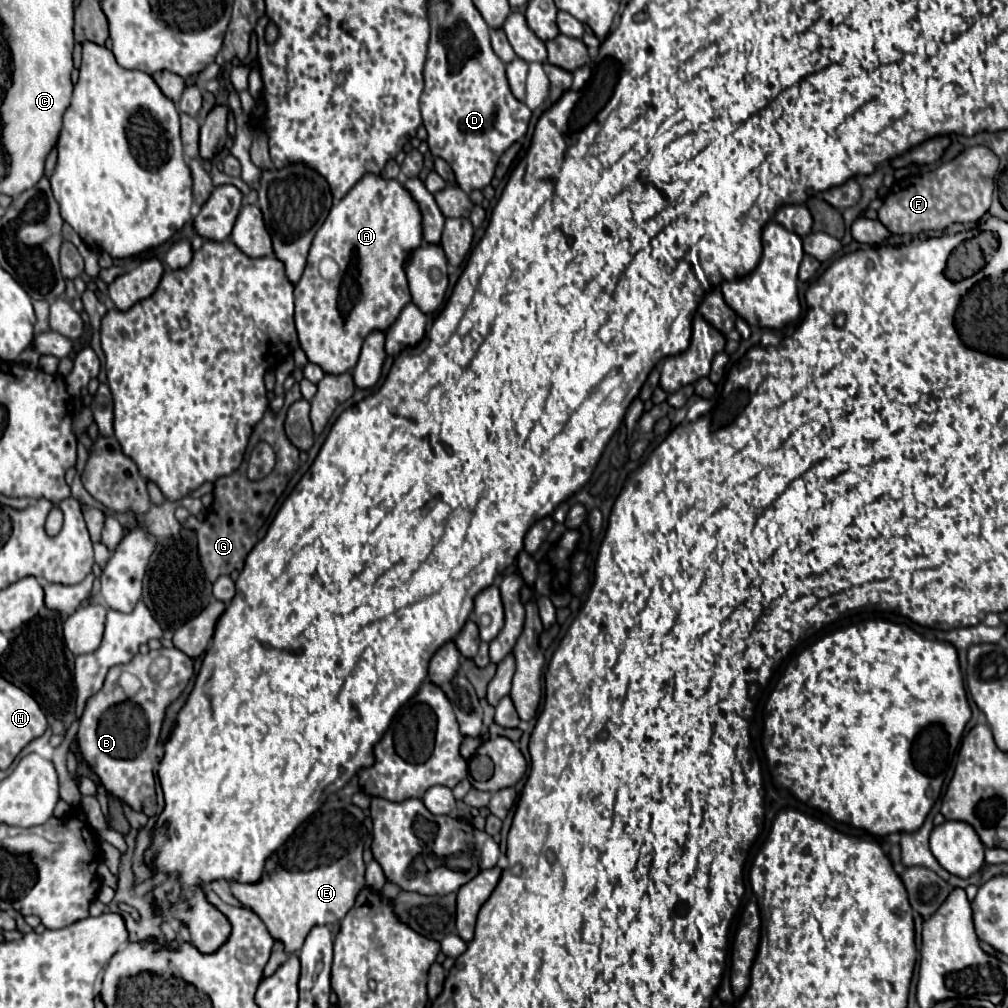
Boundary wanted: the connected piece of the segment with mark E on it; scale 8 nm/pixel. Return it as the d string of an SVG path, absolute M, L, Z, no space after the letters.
M331 793L323 805L305 819L297 831L265 861L263 875L257 883L239 883L229 881L231 893L249 909L253 909L261 921L267 925L271 937L275 941L285 943L285 953L295 953L301 949L307 933L315 925L329 925L341 921L347 911L355 905L359 891L365 887L365 863L363 863L363 847L365 847L365 827L363 827L363 811L351 803L349 797L339 793Z

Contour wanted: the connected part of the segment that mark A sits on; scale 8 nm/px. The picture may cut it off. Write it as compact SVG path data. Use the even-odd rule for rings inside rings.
M365 175L339 203L333 205L329 217L317 231L305 273L295 285L295 327L301 349L311 363L317 363L325 373L339 375L351 371L357 365L363 339L371 331L385 331L399 317L401 309L411 303L403 261L409 251L421 245L421 213L417 203L409 197L405 187L395 179L383 179L381 175ZM323 257L333 257L339 263L339 277L335 281L321 279L317 265Z

